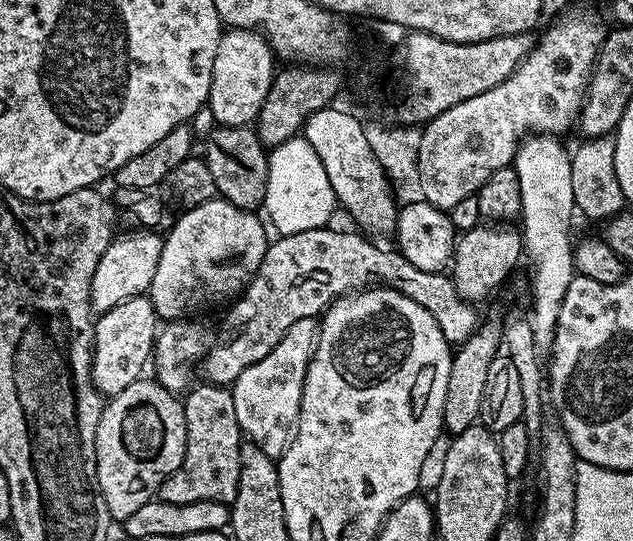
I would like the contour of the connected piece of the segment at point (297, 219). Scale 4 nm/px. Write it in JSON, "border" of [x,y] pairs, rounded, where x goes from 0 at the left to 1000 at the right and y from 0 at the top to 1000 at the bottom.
{"border":[[[471,250],[447,266],[433,270],[423,285],[423,335],[415,390],[442,436],[471,433],[472,427],[507,423],[521,414],[520,405],[532,386],[528,349],[521,331],[479,250]]]}

